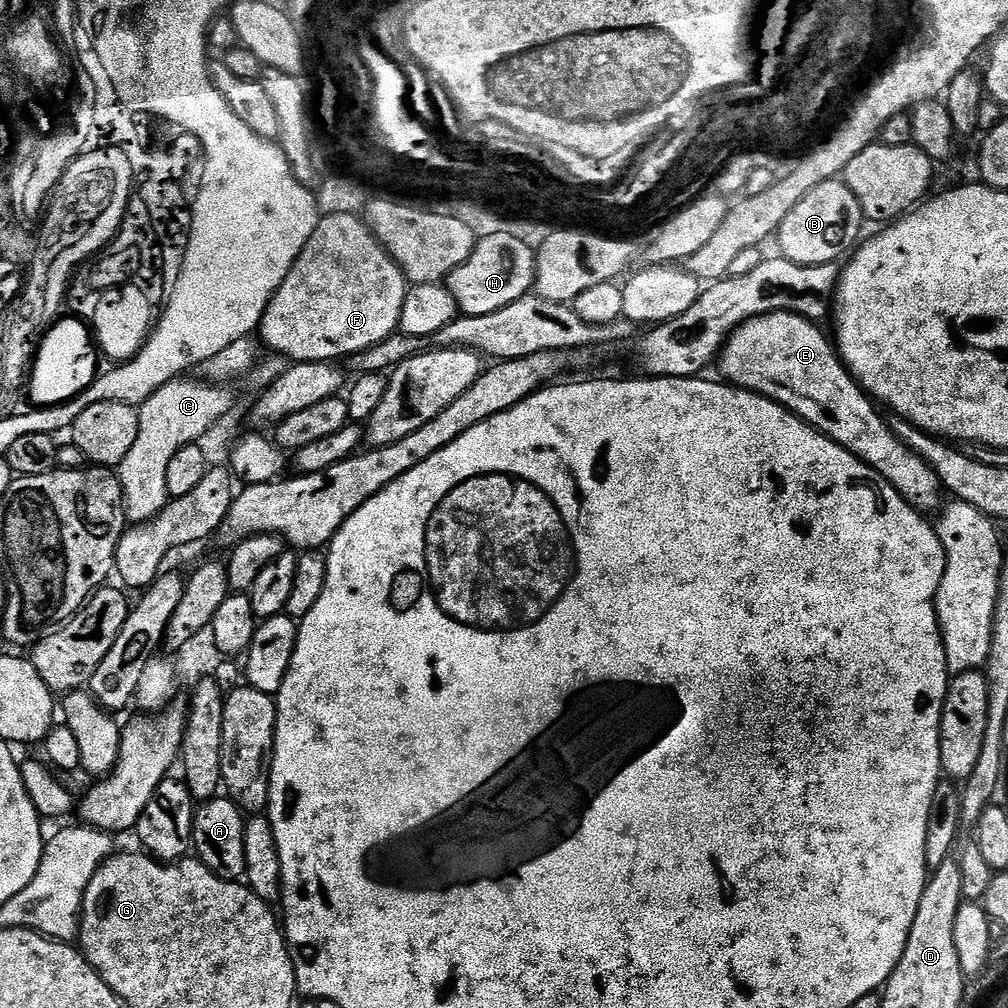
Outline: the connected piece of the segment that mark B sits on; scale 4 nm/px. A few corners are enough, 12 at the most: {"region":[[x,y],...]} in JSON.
{"region":[[827,180],[786,214],[781,253],[839,261],[861,239],[858,198]]}

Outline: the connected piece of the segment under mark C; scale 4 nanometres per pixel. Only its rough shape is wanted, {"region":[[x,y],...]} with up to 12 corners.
{"region":[[171,380],[139,405],[118,465],[129,525],[168,505],[166,472],[236,404],[231,387]]}

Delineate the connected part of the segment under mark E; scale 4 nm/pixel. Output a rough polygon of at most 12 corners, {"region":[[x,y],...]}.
{"region":[[771,312],[720,349],[727,383],[850,450],[917,510],[932,467],[819,323]]}

